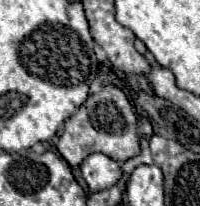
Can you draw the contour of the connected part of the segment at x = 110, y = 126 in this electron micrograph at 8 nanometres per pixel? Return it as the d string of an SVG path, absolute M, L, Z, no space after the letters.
M105 86L99 94L89 96L81 104L81 108L67 118L65 132L57 142L57 150L73 168L77 168L91 152L103 152L117 162L125 162L137 156L139 154L137 118L127 96L115 86Z

